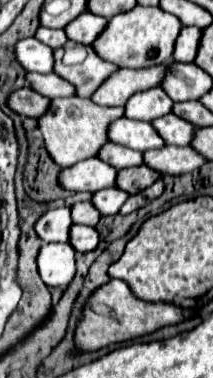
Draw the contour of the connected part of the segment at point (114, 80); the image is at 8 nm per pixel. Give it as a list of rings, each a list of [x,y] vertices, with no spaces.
[[[166,64],[130,70],[122,68],[120,72],[114,72],[94,94],[92,100],[100,106],[124,106],[128,98],[136,92],[160,86],[166,76]]]

